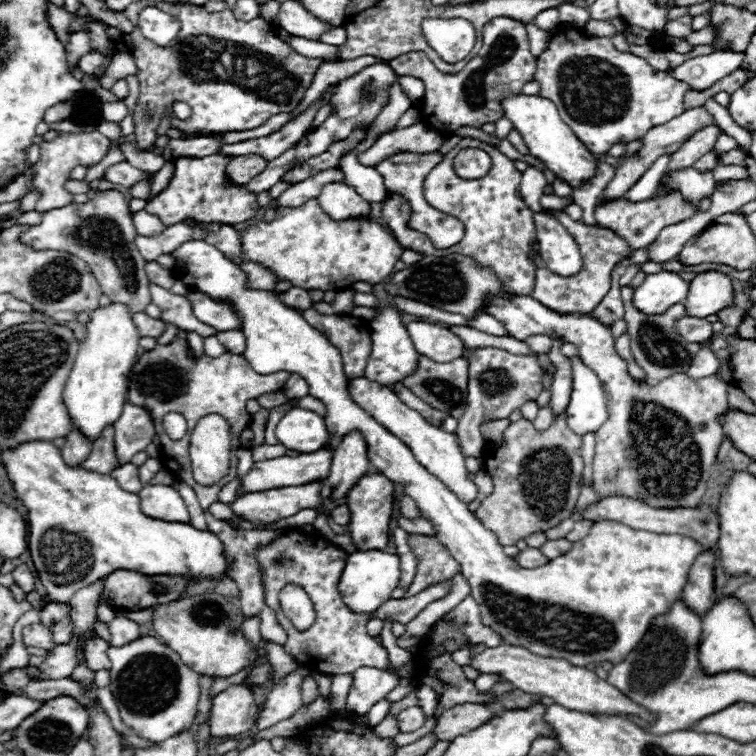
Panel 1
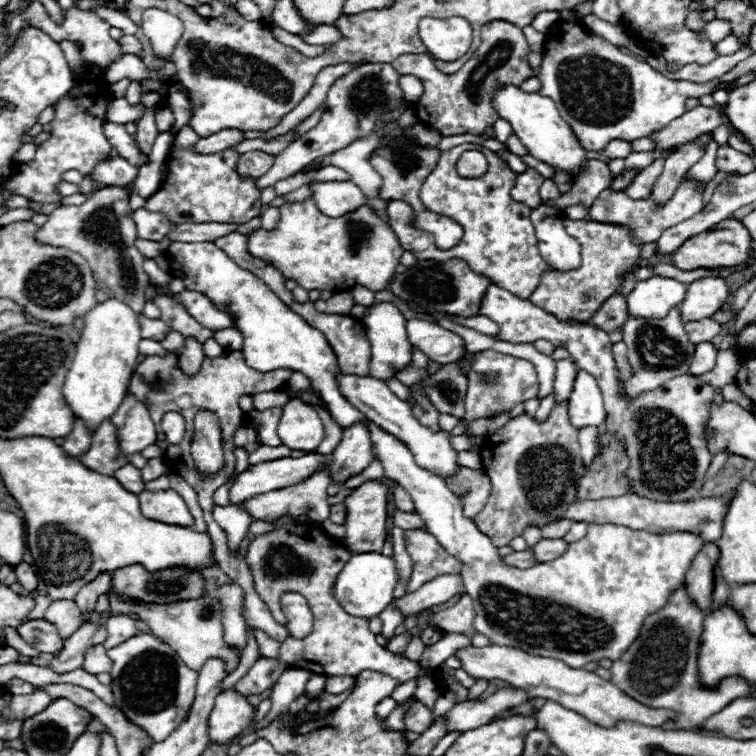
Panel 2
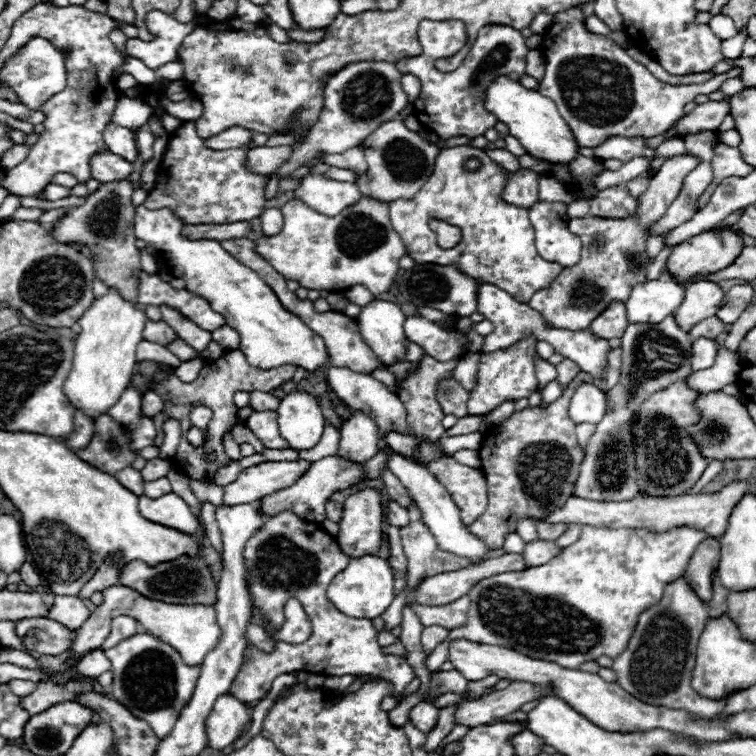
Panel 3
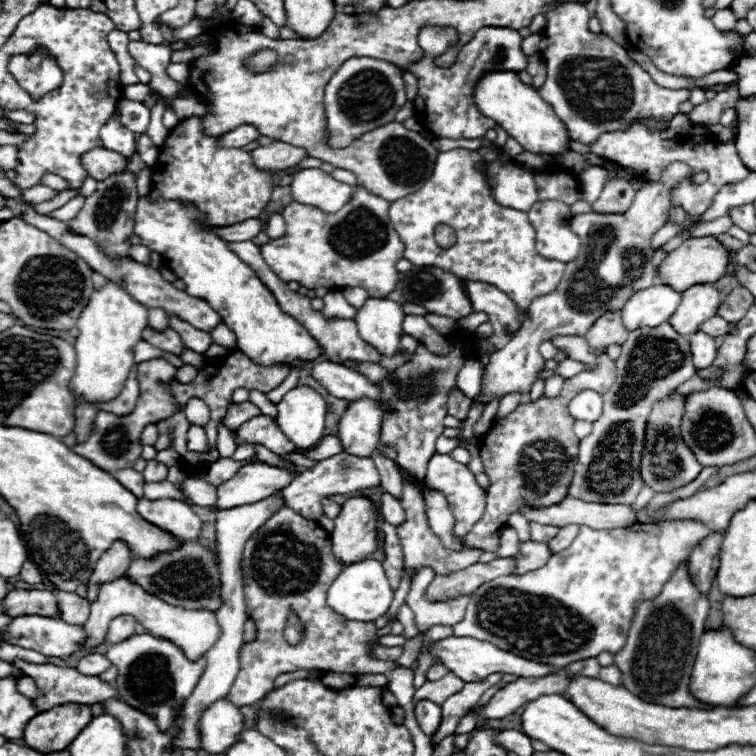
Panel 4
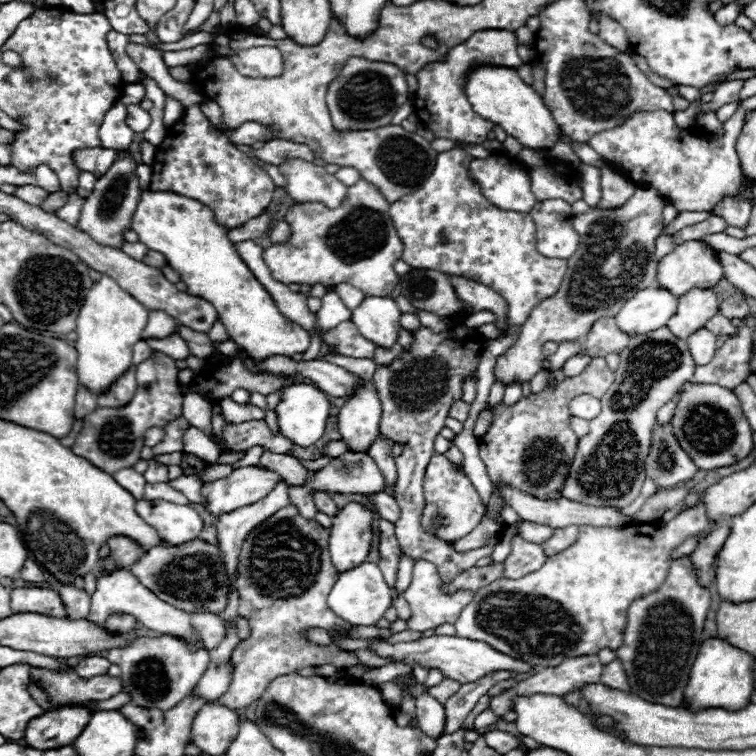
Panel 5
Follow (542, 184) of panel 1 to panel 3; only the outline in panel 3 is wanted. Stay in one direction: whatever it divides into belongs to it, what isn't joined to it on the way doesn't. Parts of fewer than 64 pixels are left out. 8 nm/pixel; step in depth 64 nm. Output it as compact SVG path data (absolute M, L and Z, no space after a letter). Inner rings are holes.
M524 168L510 172L502 190L502 200L520 208L530 208L538 202L538 178L536 172Z

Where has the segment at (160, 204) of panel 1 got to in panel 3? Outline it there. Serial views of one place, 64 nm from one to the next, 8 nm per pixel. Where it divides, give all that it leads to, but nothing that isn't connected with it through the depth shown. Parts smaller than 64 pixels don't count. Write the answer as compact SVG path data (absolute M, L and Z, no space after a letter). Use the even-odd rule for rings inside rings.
M188 120L182 122L178 130L170 134L168 148L162 156L162 162L158 166L156 186L148 194L144 206L150 210L156 208L172 208L186 224L232 224L232 222L244 222L258 218L264 212L266 204L266 176L254 174L246 170L246 150L244 148L232 148L232 150L212 150L206 146L206 140L198 136L196 122Z

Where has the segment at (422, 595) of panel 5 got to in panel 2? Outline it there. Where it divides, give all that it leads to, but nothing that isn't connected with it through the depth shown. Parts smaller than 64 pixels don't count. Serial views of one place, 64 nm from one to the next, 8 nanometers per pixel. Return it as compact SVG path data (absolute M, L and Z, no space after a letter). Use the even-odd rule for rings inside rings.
M464 594L452 608L440 610L430 616L430 622L434 626L440 626L446 632L462 632L472 638L472 646L488 646L488 638L482 634L476 634L472 628L472 618L474 618L474 606L472 598Z

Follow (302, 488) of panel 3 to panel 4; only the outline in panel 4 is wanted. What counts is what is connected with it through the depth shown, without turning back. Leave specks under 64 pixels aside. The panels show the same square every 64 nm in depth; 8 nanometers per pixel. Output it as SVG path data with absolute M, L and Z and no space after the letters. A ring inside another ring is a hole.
M342 452L338 456L322 460L310 470L304 470L286 488L282 488L282 496L284 496L284 506L290 506L292 510L296 510L300 516L308 520L318 520L322 514L322 506L320 506L322 498L332 494L346 494L346 492L376 488L376 486L380 486L380 474L372 458L358 458L358 456Z

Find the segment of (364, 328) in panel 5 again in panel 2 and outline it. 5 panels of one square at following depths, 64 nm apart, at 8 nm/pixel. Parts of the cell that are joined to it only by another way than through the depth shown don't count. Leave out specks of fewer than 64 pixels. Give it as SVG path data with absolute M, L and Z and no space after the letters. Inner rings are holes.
M390 302L372 304L366 308L366 314L360 320L366 328L366 336L372 346L372 362L370 362L372 378L386 380L386 378L392 378L396 374L396 370L408 366L410 356L412 356L412 344L408 342L408 334L406 334L406 318L394 304L390 304Z

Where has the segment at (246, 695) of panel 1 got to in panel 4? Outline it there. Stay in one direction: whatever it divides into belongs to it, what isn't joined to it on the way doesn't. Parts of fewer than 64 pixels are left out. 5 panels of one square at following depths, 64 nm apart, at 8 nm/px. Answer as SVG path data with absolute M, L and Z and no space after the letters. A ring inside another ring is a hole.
M226 700L212 702L212 706L204 710L198 722L200 748L206 750L208 754L226 752L240 736L242 726L244 726L244 716L240 714L238 706Z

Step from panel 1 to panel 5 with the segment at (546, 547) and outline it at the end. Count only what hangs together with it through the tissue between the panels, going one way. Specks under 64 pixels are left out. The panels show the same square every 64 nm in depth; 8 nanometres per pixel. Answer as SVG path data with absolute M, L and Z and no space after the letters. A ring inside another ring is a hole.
M520 536L512 538L512 552L504 560L504 578L520 578L536 568L540 568L546 562L546 556L540 548L540 544L526 542Z

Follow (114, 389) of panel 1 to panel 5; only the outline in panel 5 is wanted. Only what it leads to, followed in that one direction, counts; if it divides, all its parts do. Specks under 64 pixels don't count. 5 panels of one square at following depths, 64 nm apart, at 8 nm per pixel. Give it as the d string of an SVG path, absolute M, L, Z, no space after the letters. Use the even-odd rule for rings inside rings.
M102 274L102 278L90 286L84 298L84 306L80 308L80 314L78 314L78 322L76 322L78 340L74 342L74 348L78 352L78 382L82 386L98 394L102 390L108 390L108 386L132 366L132 346L138 340L142 340L142 330L148 322L148 314L150 310L146 306L142 306L136 298L132 298L132 294L122 290L118 282L106 274Z

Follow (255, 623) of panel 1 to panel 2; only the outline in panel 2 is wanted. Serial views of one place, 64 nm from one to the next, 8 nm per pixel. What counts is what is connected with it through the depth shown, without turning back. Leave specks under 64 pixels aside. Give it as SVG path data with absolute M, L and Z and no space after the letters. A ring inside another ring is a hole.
M247 626L247 634L248 634L248 642L246 644L246 648L244 648L244 652L242 652L242 658L240 658L240 664L238 664L238 668L222 682L222 686L228 690L228 688L232 688L248 670L250 670L250 666L258 660L258 656L260 656L258 651L258 645L256 644L256 639L254 638L254 628L251 626Z

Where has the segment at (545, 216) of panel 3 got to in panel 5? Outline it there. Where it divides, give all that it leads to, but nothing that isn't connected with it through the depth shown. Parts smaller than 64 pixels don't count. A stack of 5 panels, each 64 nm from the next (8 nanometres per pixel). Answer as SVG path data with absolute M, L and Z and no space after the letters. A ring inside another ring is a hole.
M564 200L536 202L530 210L536 224L536 248L546 258L568 260L578 250L578 234L572 228L572 206Z

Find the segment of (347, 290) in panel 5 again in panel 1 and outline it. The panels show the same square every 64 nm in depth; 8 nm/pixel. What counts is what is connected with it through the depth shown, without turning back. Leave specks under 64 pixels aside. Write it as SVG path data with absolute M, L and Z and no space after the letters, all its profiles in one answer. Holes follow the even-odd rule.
M354 292L354 304L376 308L378 306L378 298L374 294L368 294L368 292Z

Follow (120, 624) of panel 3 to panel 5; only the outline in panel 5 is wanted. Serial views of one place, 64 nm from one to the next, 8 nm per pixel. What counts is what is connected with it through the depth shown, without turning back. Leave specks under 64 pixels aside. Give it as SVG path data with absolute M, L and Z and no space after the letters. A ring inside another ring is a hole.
M112 614L112 616L108 616L106 626L112 632L120 632L120 630L122 632L130 632L136 626L136 618L130 616L130 614Z

